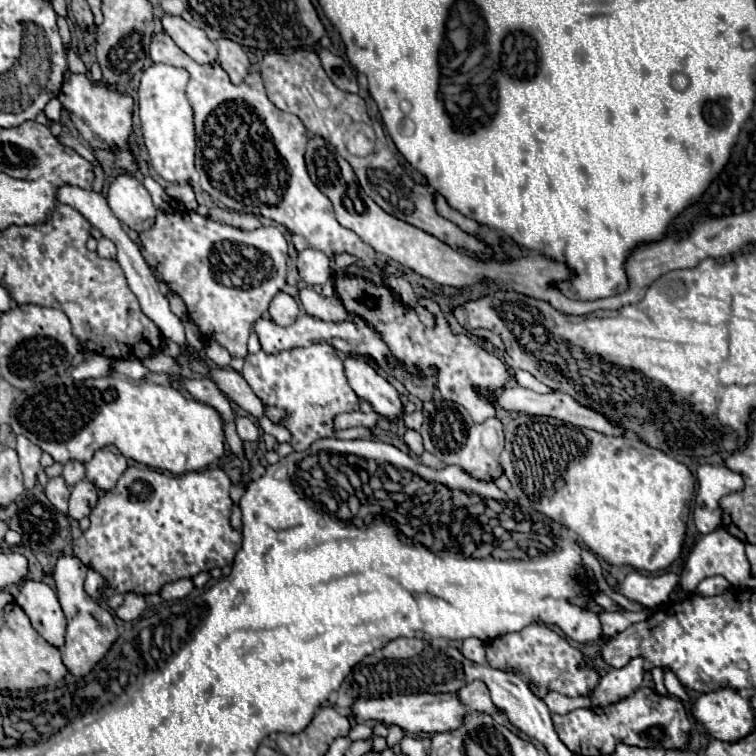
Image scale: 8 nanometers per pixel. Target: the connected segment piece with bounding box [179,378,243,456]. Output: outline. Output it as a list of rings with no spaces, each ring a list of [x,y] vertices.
[[[179,378],[179,382],[193,394],[195,400],[201,400],[209,406],[213,406],[225,424],[225,438],[229,442],[229,448],[233,454],[241,456],[243,448],[241,448],[241,438],[235,432],[235,414],[231,410],[229,398],[219,390],[219,386],[211,380],[211,378],[201,378],[201,380],[187,380],[187,378]]]

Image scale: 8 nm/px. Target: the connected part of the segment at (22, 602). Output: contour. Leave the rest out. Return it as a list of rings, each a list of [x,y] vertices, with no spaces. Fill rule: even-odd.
[[[27,580],[15,598],[15,602],[25,610],[33,628],[53,646],[63,648],[65,644],[65,614],[59,606],[57,594],[45,582]]]

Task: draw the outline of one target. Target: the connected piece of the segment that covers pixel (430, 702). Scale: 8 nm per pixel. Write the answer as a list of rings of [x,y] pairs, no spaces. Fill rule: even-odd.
[[[411,694],[411,696],[393,696],[393,698],[373,698],[373,700],[357,700],[353,704],[355,714],[361,720],[375,720],[383,724],[397,724],[409,734],[439,734],[439,732],[451,732],[463,726],[463,718],[469,714],[467,706],[461,702],[457,694]]]

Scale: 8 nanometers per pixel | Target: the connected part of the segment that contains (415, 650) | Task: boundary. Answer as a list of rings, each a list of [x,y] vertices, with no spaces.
[[[397,638],[383,648],[383,656],[389,660],[409,660],[423,650],[423,642],[417,638]]]

